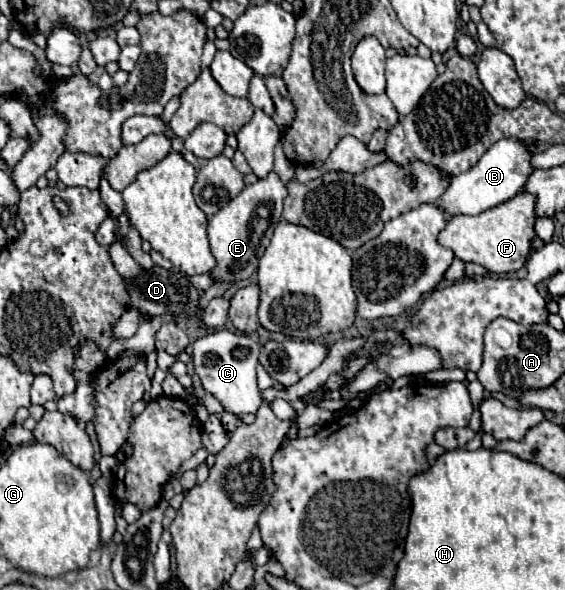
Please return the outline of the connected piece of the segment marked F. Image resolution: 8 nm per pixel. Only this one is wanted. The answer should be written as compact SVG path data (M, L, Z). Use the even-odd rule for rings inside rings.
M521 192L519 196L491 208L485 210L477 216L451 216L445 230L439 234L439 242L445 248L451 248L455 252L457 258L461 258L463 262L475 262L485 266L489 272L495 274L509 274L509 272L517 272L519 268L525 266L529 252L531 252L531 244L535 240L535 204L537 198L529 192Z

